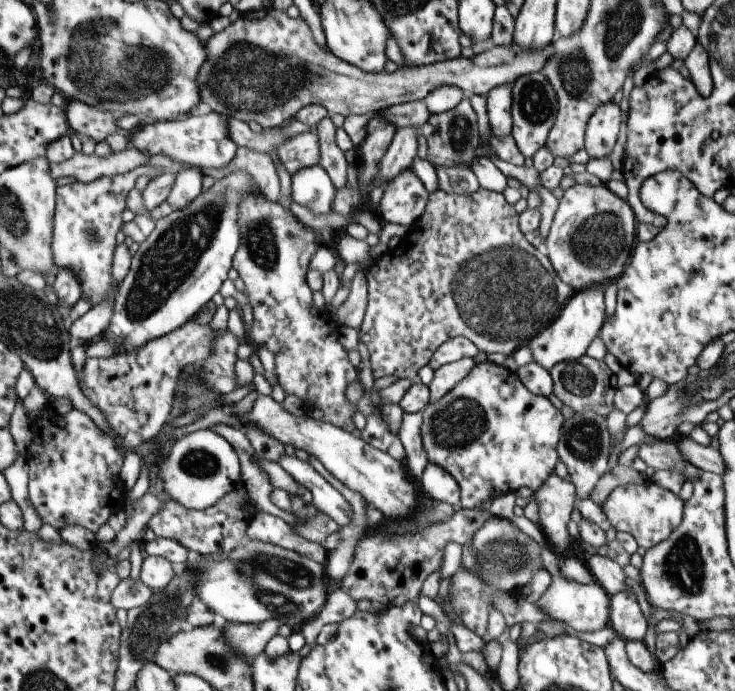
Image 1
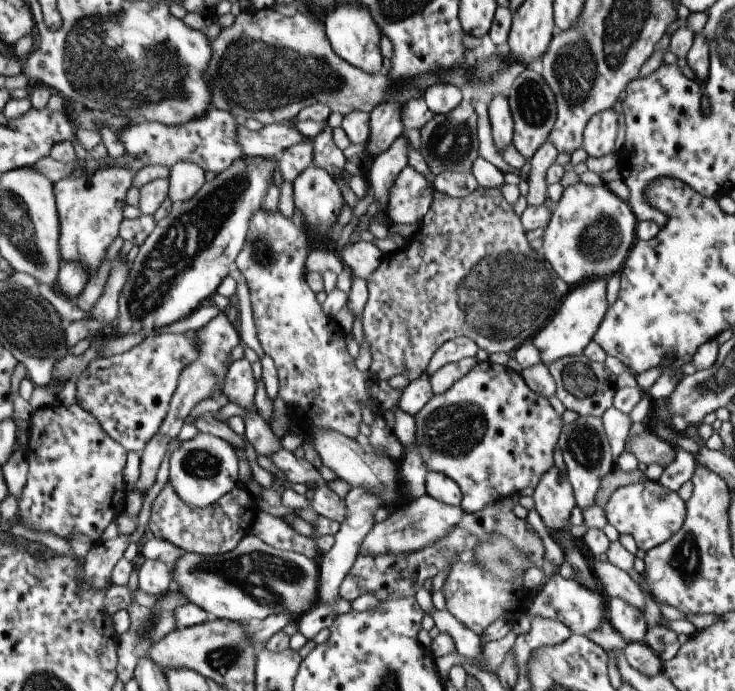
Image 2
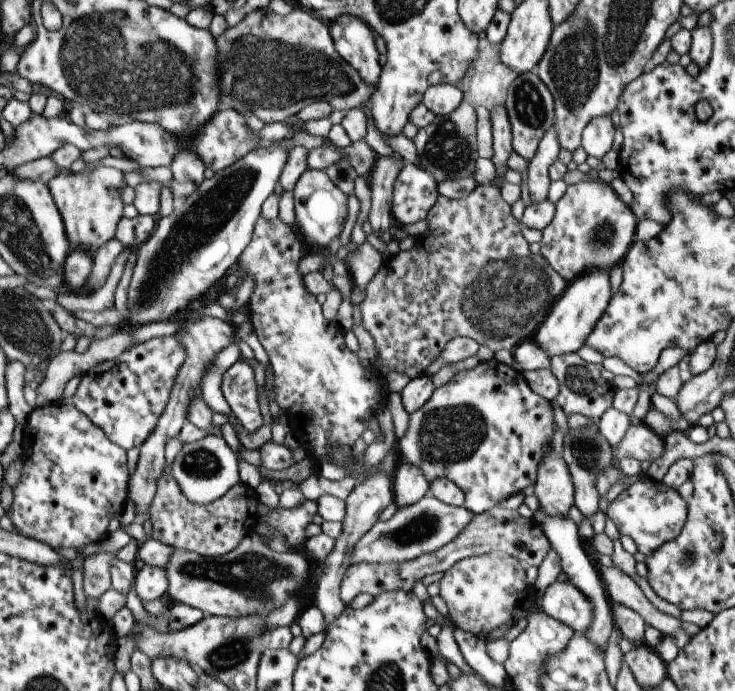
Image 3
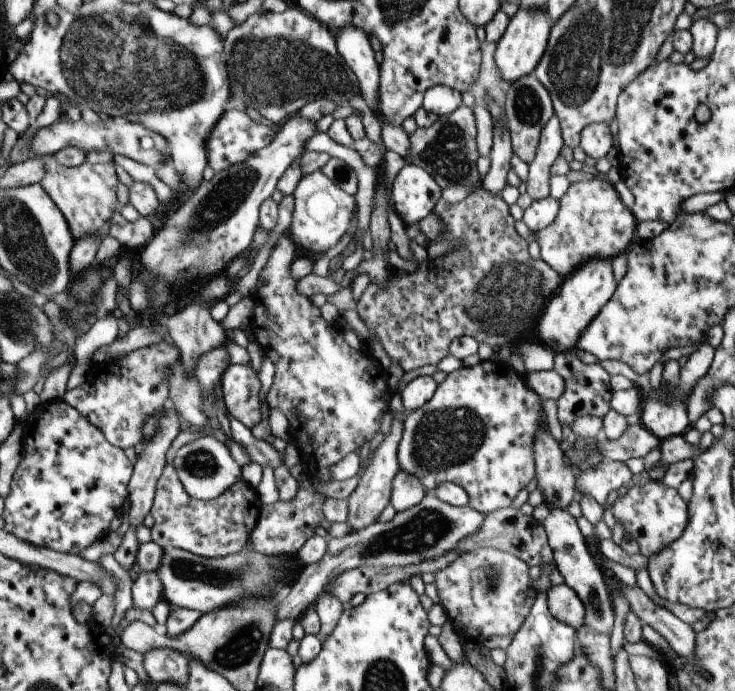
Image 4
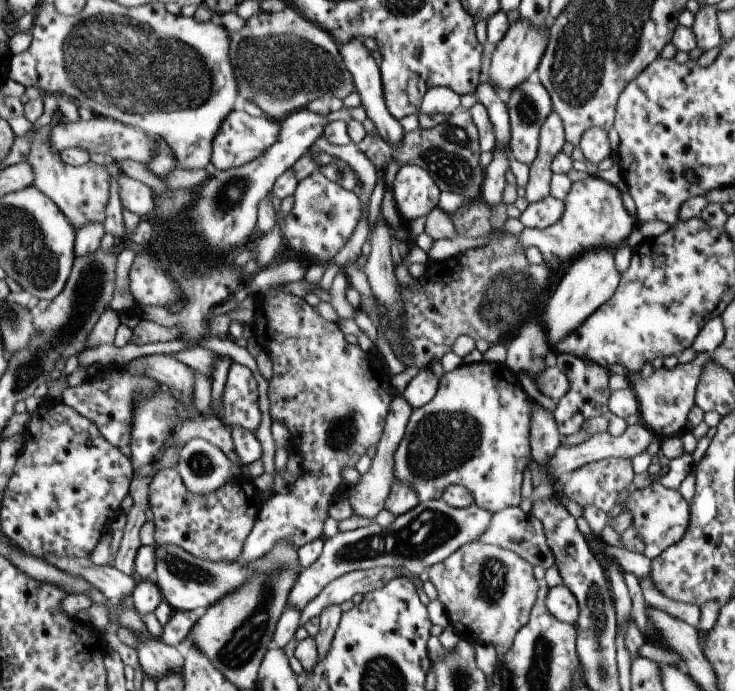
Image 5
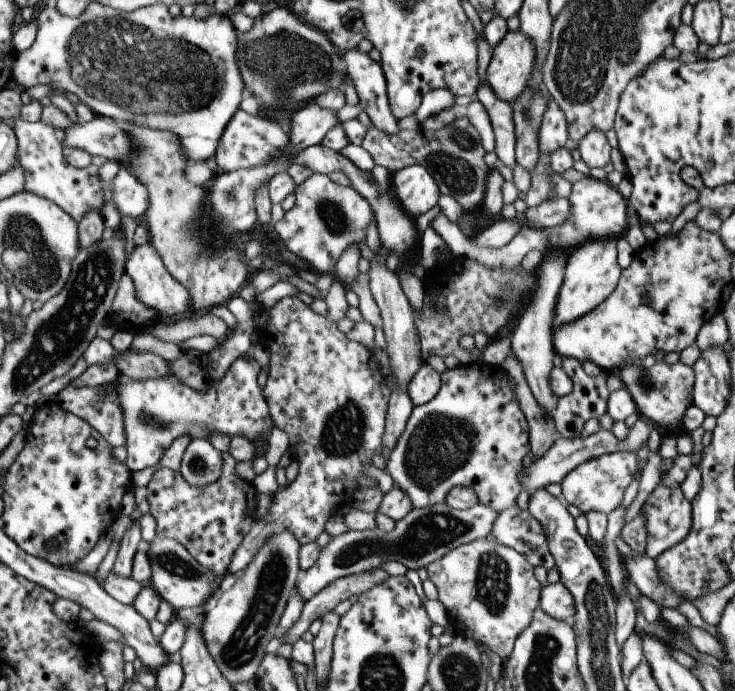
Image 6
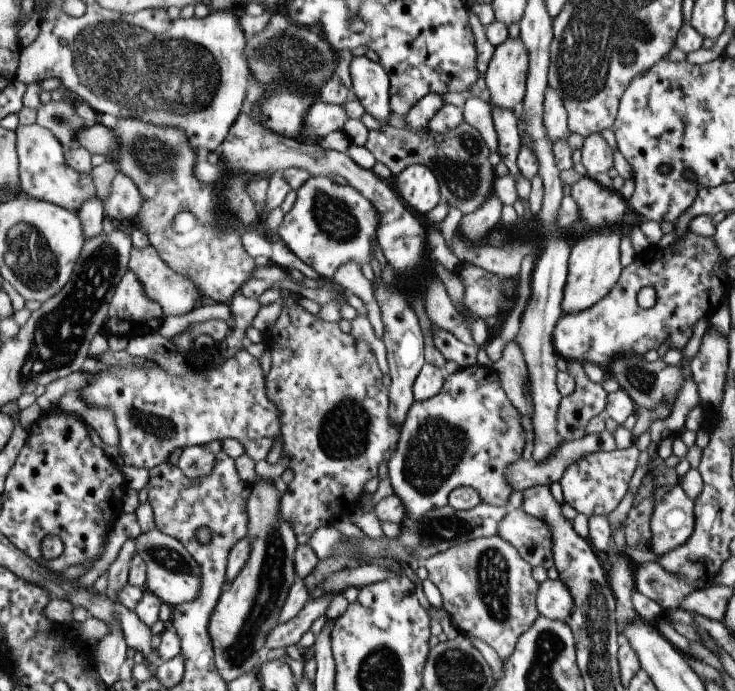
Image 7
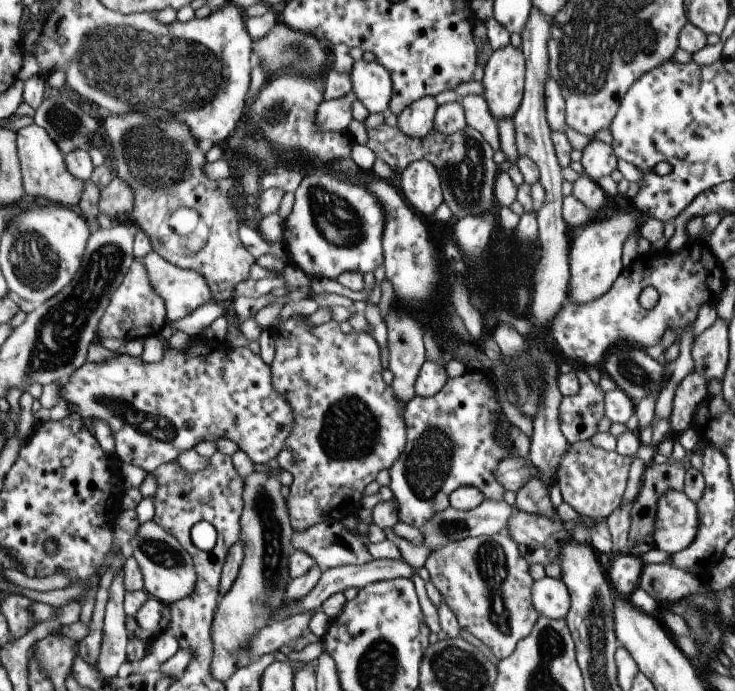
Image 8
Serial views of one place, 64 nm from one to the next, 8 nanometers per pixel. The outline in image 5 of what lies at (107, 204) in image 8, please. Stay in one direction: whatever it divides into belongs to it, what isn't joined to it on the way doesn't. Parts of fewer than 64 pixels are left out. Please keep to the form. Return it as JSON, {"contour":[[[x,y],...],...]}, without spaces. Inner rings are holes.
{"contour":[[[117,174],[117,186],[119,187],[119,202],[121,207],[139,217],[146,218],[152,212],[154,195],[152,191],[137,180],[128,178],[125,174]]]}

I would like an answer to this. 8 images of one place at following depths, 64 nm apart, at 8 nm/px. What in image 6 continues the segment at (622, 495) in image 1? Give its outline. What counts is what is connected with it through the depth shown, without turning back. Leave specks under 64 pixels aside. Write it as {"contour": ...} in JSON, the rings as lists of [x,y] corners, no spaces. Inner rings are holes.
{"contour":[[[661,483],[657,484],[641,505],[639,512],[645,516],[647,540],[645,540],[644,554],[649,558],[657,558],[667,548],[681,542],[689,532],[689,526],[691,526],[691,503],[685,500],[679,487],[667,488]]]}

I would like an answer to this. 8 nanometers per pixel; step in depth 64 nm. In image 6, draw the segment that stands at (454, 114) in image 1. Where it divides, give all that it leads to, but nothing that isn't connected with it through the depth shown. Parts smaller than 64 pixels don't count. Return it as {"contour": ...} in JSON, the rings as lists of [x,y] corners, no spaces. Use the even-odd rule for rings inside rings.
{"contour":[[[465,115],[455,118],[449,126],[433,131],[418,126],[417,130],[399,129],[395,134],[385,134],[373,127],[368,128],[359,146],[371,156],[375,166],[382,166],[392,174],[405,166],[422,166],[432,175],[440,194],[451,196],[461,206],[462,212],[479,210],[488,167],[483,162],[485,150],[479,142],[478,132]]]}

